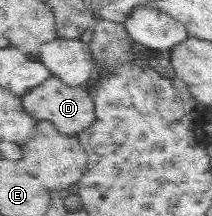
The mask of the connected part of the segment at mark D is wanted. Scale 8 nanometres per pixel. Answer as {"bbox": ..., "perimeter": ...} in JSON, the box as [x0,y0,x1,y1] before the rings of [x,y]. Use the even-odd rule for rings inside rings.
{"bbox":[20,76,94,135],"perimeter":[[[50,76],[44,83],[20,96],[23,108],[37,120],[52,122],[60,133],[77,135],[94,121],[94,103],[83,86],[70,87],[59,77]]]}

